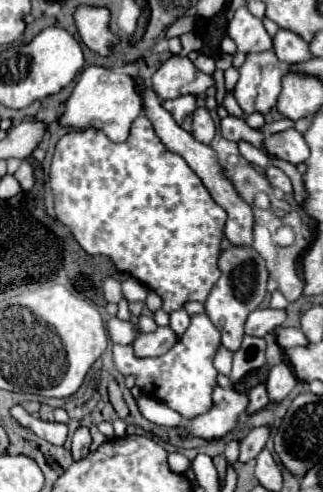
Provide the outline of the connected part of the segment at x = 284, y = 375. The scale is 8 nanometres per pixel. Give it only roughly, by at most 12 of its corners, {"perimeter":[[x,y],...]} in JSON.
{"perimeter":[[287,362],[273,366],[269,402],[283,402],[297,384]]}

